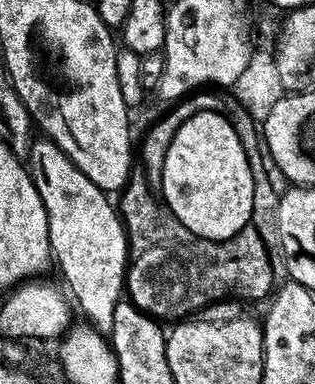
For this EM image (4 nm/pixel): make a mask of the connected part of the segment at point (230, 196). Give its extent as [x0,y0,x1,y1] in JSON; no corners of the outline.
[160,110,253,240]

